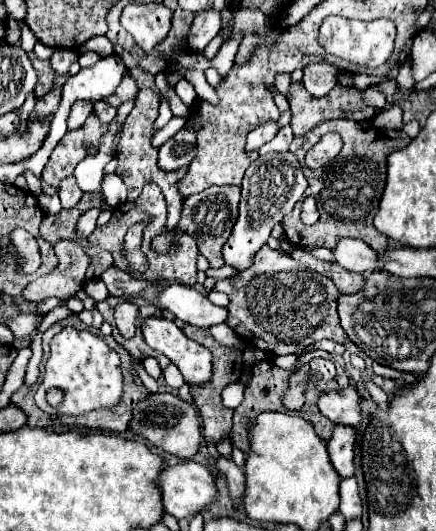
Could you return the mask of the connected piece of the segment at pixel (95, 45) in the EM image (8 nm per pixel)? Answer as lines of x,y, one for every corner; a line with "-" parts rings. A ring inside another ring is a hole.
95,37
95,39
89,39
87,41
87,45
83,43
83,51
85,51
85,47
89,49
89,51
95,51
95,53
99,53
101,57
107,57
107,55
111,55
113,53
113,47
111,47
111,41
107,39
107,37

